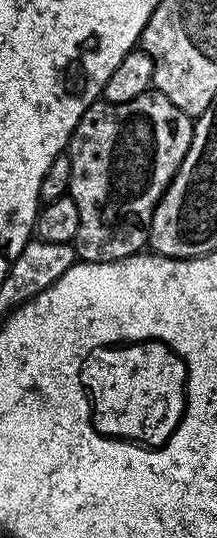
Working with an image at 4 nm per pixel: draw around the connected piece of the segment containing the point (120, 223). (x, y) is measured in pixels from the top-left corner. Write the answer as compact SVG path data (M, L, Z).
M149 90L134 102L91 104L82 114L78 126L68 139L66 155L70 160L68 195L79 212L78 234L73 240L76 257L85 264L105 264L137 255L148 243L149 226L153 212L168 184L176 177L176 171L190 150L193 117L187 116L166 94Z

